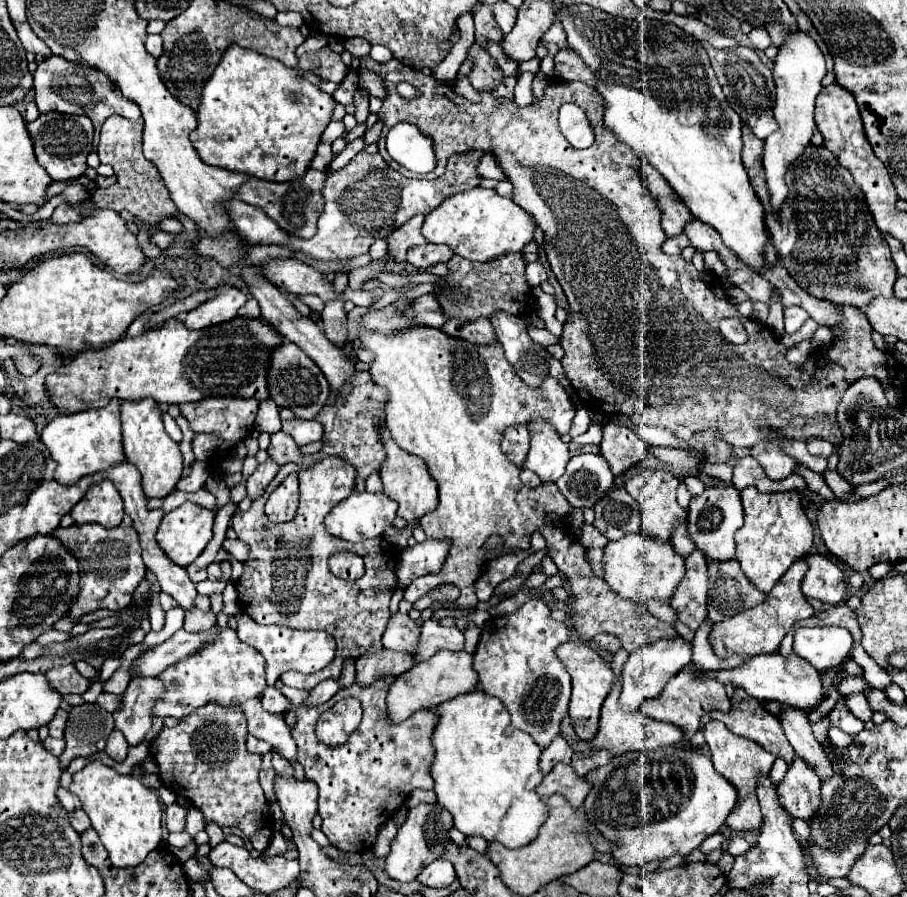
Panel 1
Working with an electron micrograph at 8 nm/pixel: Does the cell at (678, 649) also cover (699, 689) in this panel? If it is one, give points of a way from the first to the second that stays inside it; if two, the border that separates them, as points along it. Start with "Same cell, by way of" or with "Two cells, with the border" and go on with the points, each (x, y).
Two cells, with the border (641, 710), (642, 704), (646, 700), (657, 699), (660, 696), (666, 684), (680, 670), (690, 668)

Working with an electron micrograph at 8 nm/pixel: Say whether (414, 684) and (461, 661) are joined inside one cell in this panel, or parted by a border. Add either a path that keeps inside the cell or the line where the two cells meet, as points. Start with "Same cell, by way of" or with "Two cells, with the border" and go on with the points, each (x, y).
Same cell, by way of (429, 678)

